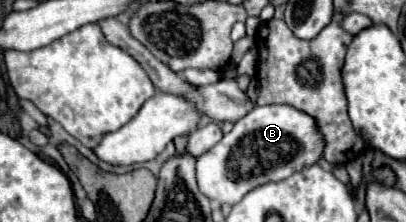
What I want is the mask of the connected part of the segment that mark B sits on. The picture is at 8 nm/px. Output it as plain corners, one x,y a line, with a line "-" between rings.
253,104
253,108
233,124
233,130
211,150
197,158
199,192
219,204
237,204
241,198
267,182
281,182
291,174
319,162
325,138
313,116
287,104

